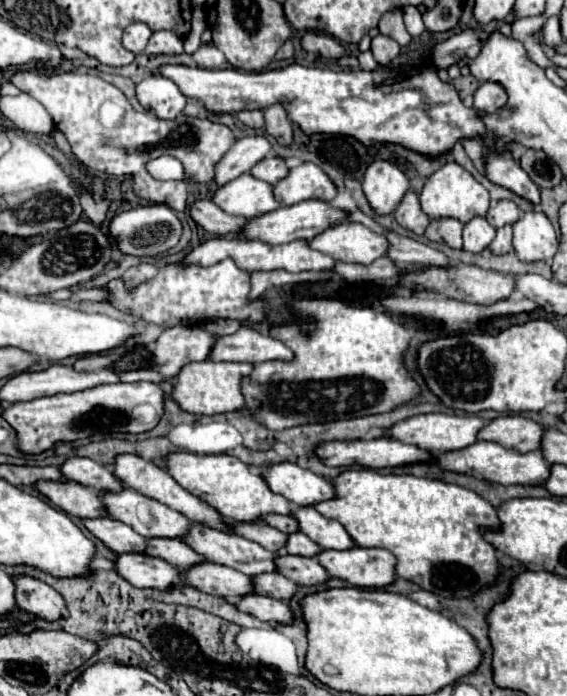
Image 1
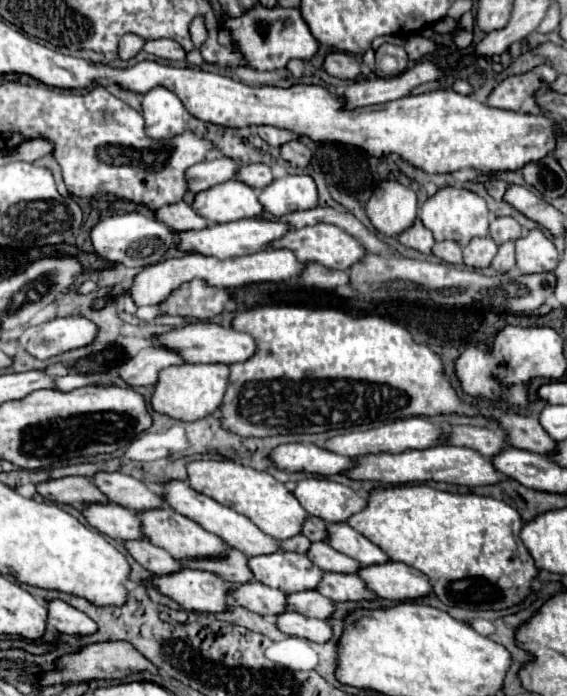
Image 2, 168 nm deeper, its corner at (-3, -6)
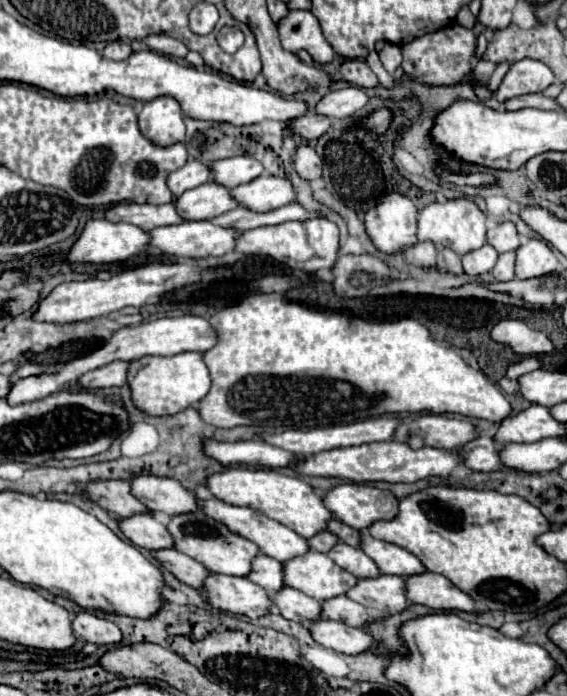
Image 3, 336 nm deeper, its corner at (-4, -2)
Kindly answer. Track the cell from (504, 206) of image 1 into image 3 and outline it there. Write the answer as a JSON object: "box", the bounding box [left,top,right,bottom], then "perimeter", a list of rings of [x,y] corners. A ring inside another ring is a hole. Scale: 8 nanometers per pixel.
{"box":[487,222,519,254],"perimeter":[[[503,222],[503,224],[495,224],[489,228],[487,242],[499,254],[503,254],[503,252],[511,252],[511,250],[519,248],[519,234],[511,222]]]}

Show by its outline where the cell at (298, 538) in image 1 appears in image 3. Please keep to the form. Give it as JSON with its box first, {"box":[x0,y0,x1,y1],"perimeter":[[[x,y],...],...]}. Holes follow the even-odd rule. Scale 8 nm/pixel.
{"box":[327,544,381,580],"perimeter":[[[339,544],[339,548],[333,548],[327,556],[331,556],[331,560],[335,560],[335,564],[339,564],[343,570],[351,572],[359,580],[381,576],[377,564],[363,550],[353,548],[349,544]]]}

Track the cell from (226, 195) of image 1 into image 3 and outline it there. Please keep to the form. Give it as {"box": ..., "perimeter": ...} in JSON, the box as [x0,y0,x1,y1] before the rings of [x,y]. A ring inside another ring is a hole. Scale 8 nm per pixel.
{"box":[175,182,237,220],"perimeter":[[[215,182],[191,188],[175,200],[175,208],[183,220],[211,220],[235,206],[237,202],[229,190]]]}

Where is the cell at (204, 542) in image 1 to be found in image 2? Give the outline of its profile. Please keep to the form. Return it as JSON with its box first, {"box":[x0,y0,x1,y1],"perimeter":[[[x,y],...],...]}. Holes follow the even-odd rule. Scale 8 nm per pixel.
{"box":[248,552,322,594],"perimeter":[[[274,552],[248,558],[254,580],[278,588],[286,594],[298,590],[314,590],[322,578],[322,570],[314,566],[306,554]]]}

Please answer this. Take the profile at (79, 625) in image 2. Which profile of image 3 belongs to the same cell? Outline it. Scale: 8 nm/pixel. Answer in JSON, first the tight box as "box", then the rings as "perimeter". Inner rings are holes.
{"box":[73,612,123,644],"perimeter":[[[89,612],[77,614],[73,620],[73,628],[81,640],[93,644],[119,644],[123,638],[123,634],[113,622]]]}

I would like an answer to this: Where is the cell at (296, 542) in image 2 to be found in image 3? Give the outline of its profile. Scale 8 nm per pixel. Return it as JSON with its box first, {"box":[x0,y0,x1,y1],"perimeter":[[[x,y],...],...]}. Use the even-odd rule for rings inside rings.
{"box":[311,530,339,554],"perimeter":[[[327,530],[327,532],[321,532],[319,536],[313,536],[313,538],[311,538],[311,548],[317,550],[317,552],[327,554],[337,542],[339,542],[339,538],[337,538],[333,532]]]}

